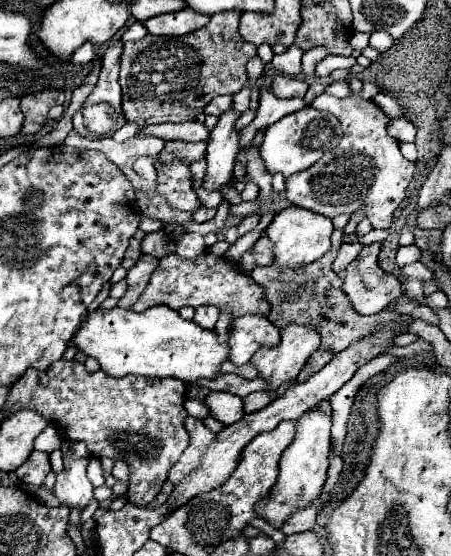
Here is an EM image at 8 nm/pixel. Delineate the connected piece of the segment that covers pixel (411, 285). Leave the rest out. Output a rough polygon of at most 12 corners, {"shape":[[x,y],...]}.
{"shape":[[407,278],[405,294],[421,305],[427,305],[423,283]]}

